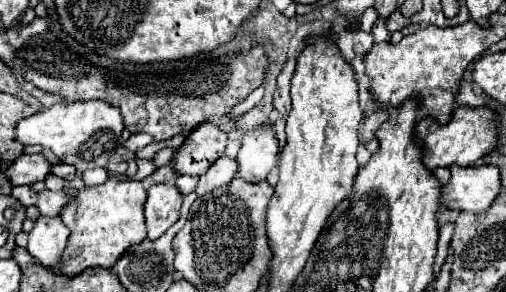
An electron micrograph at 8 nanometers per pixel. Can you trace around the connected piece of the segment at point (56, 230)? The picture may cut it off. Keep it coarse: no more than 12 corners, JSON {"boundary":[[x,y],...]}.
{"boundary":[[39,216],[29,232],[33,258],[61,264],[69,230],[59,216]]}

